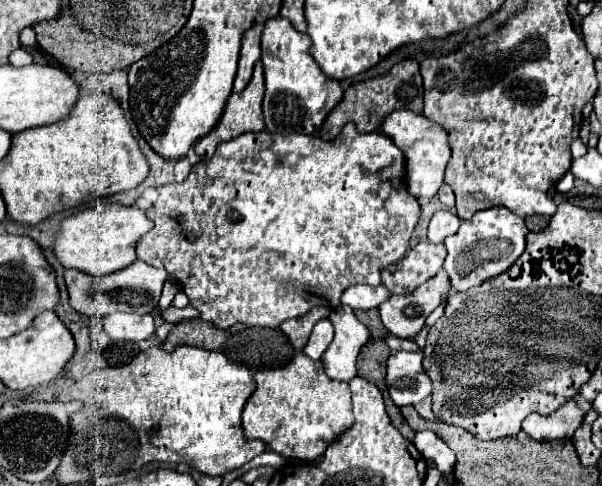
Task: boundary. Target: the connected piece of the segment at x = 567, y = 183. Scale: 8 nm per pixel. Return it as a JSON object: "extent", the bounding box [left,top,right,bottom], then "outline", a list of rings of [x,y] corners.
{"extent":[554,172,574,202],"outline":[[[566,172],[566,174],[562,176],[562,180],[556,184],[556,192],[558,192],[558,194],[554,194],[554,198],[556,198],[558,202],[566,200],[566,192],[570,192],[572,188],[574,188],[574,176],[572,176],[570,172]]]}

